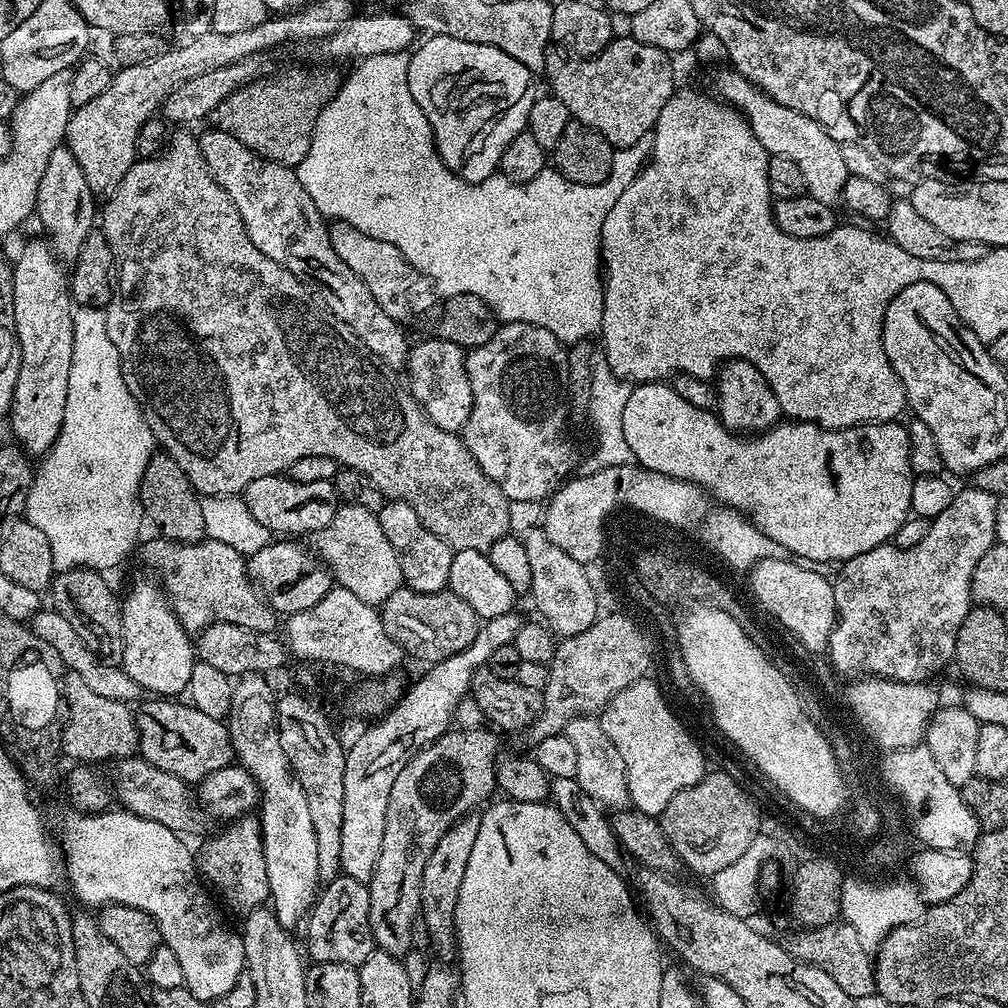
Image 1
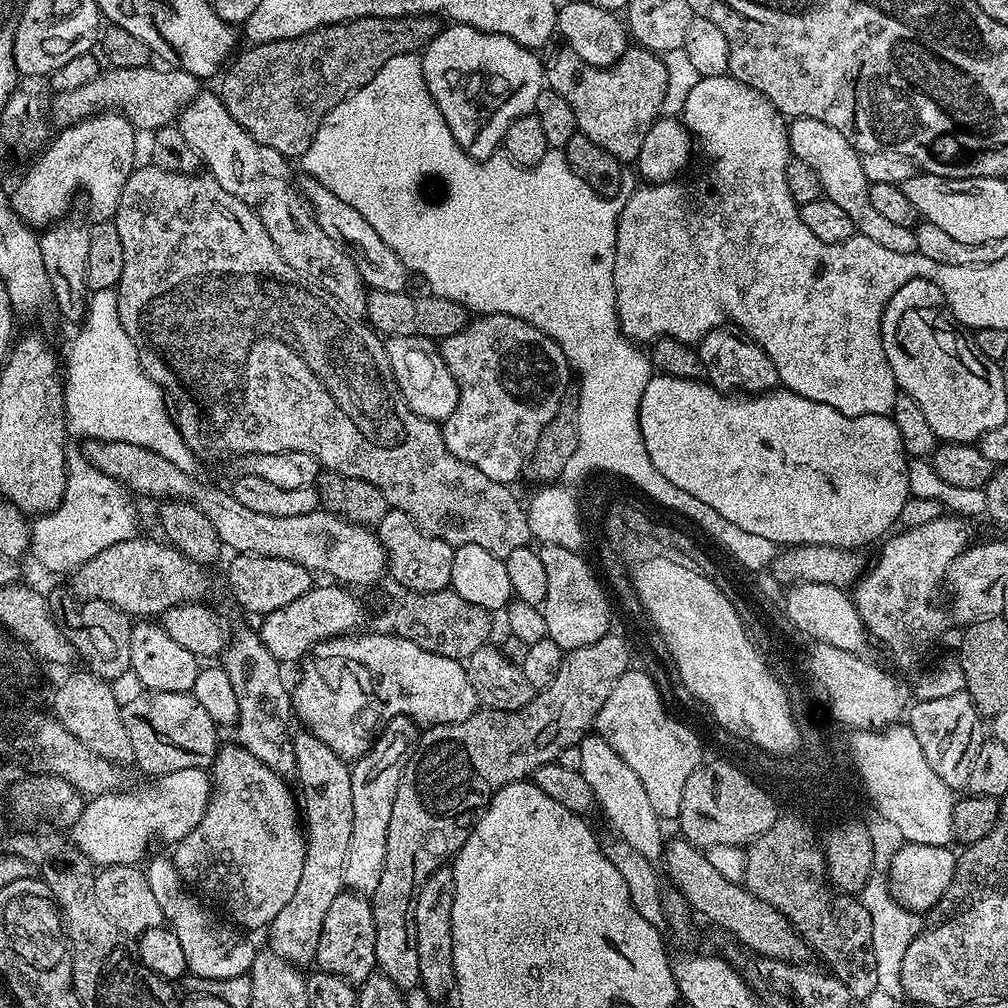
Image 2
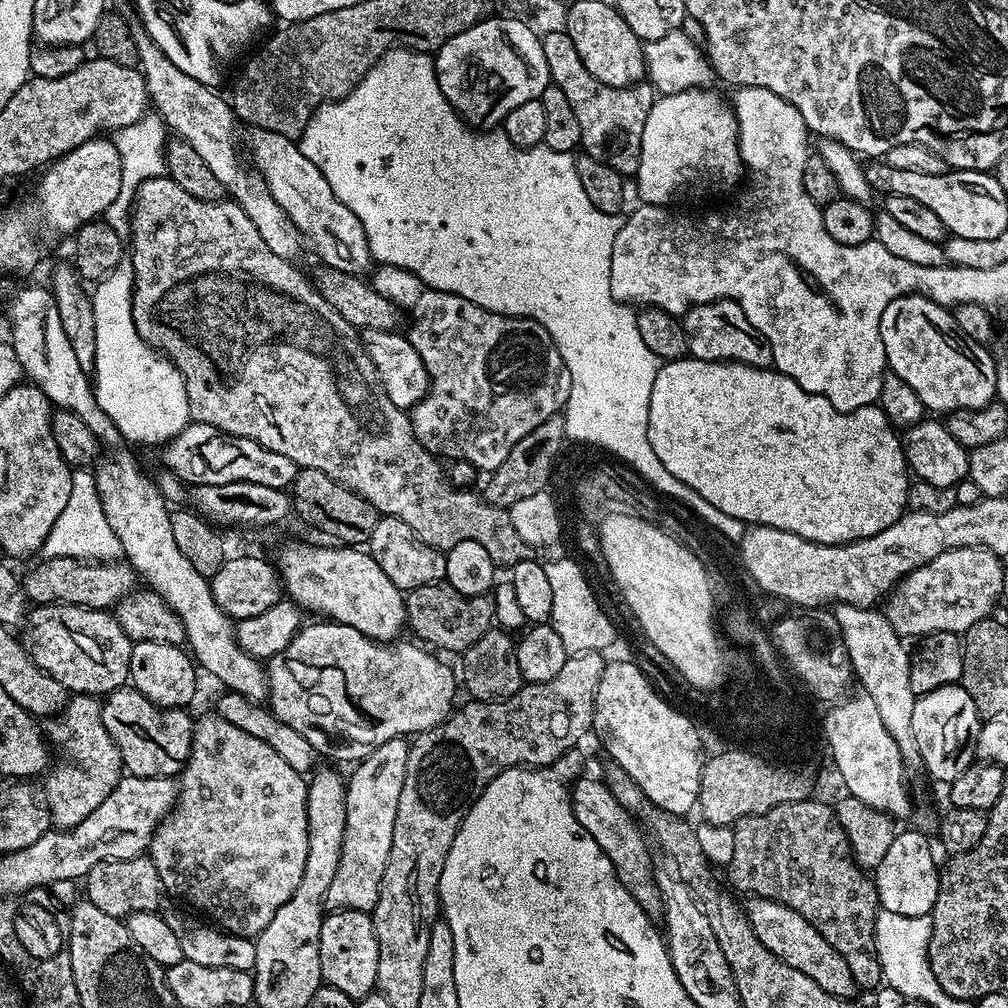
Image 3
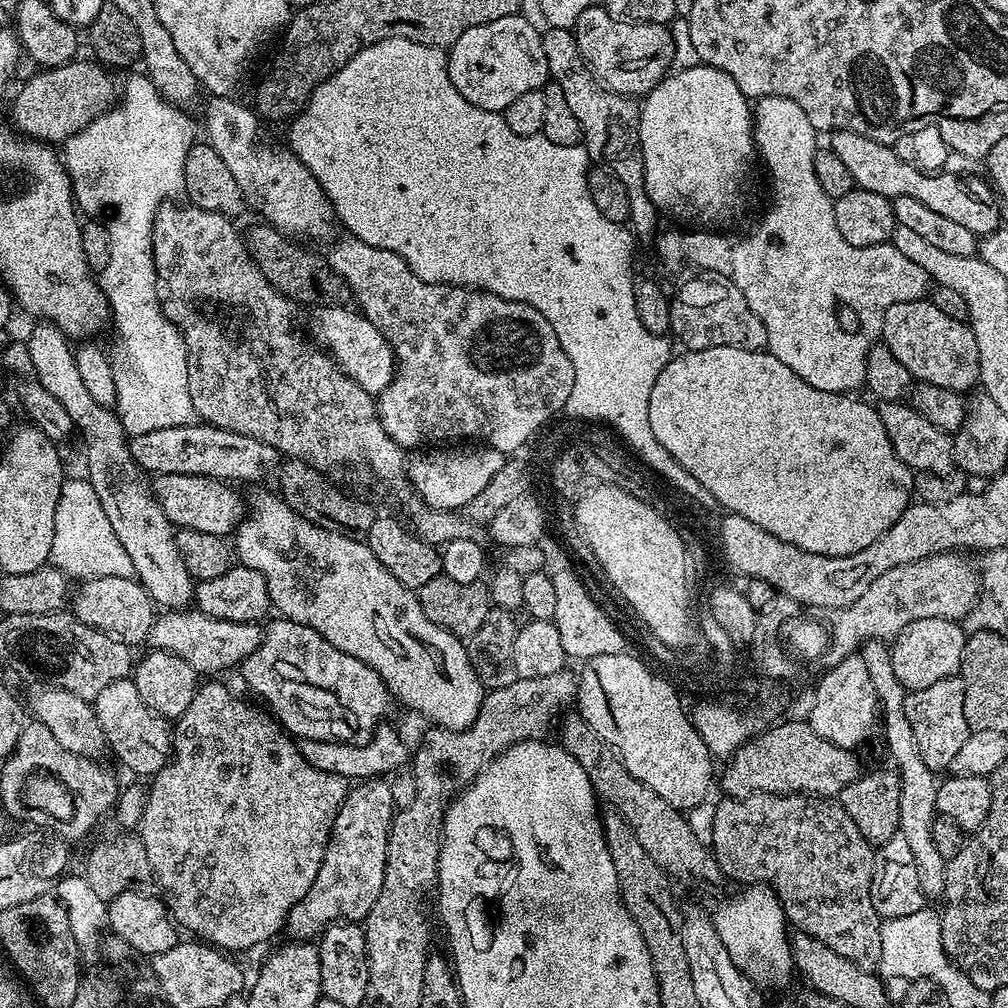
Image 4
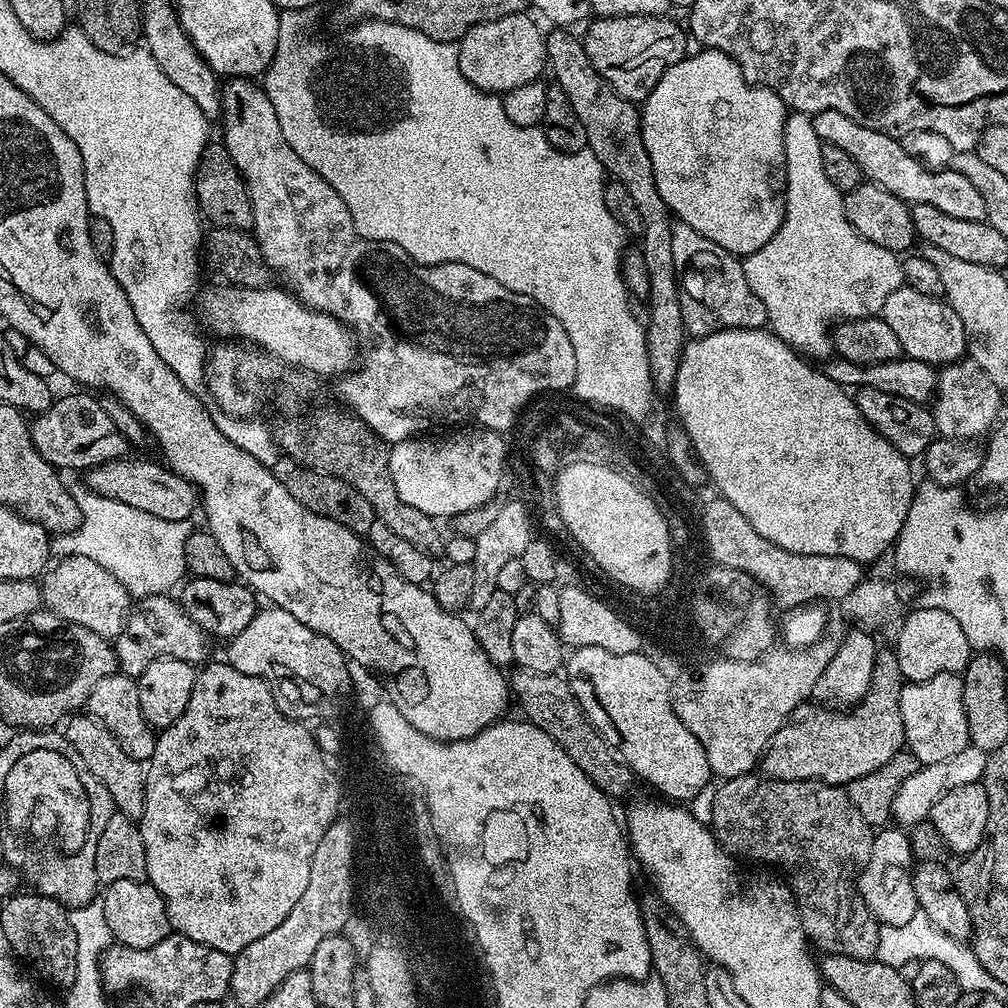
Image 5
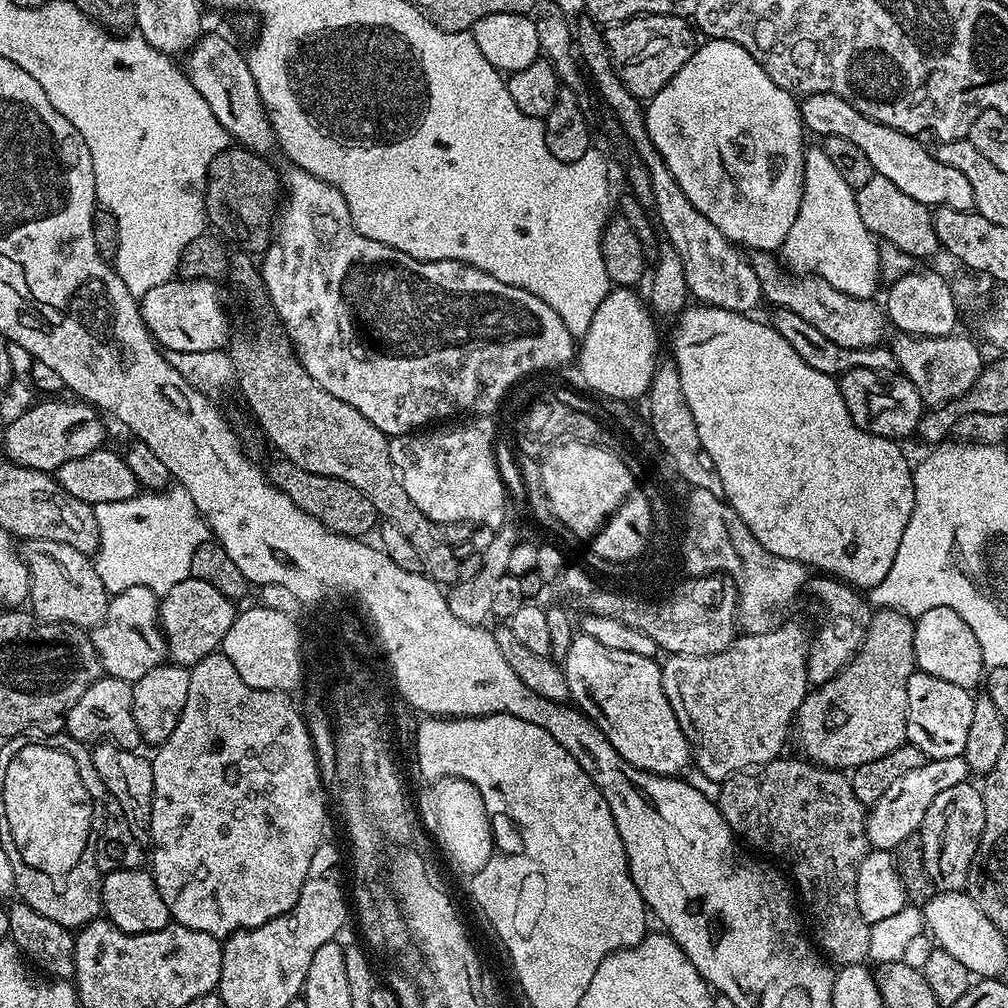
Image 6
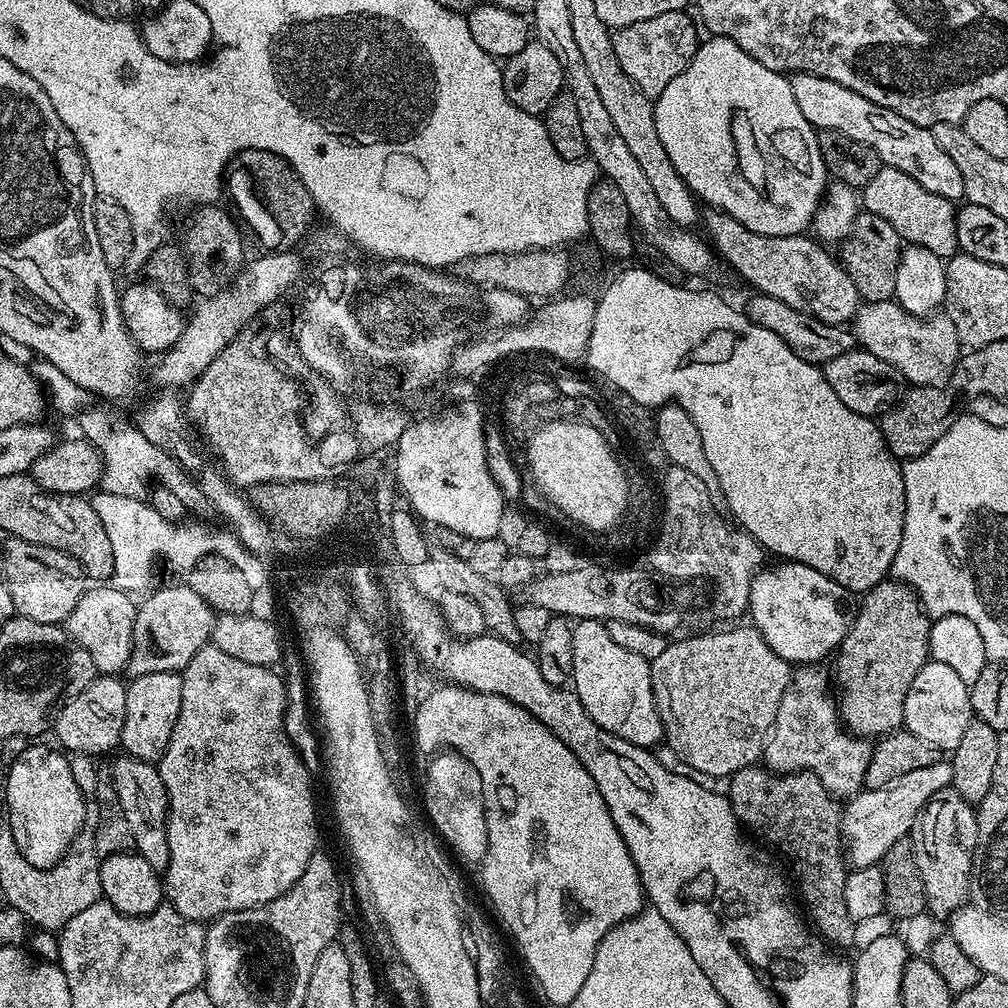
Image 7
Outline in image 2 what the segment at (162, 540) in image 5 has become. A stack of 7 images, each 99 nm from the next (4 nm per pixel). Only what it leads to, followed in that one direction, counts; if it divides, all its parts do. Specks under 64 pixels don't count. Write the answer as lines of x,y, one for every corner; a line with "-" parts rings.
82,454
69,455
66,463
68,477
62,502
52,512
45,512
44,515
37,516
31,521
32,547
30,556
31,559
36,559
48,572
68,574
94,558
102,550
114,546
114,542
126,542
133,539
137,532
136,508
132,505
133,497
123,484
106,474
102,474
102,470
95,468

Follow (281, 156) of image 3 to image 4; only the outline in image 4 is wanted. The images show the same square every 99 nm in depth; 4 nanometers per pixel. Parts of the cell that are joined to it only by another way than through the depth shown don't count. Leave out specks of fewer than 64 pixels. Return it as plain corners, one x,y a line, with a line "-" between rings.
212,96
204,112
202,128
208,131
207,143
211,144
218,157
226,162
230,174
241,187
247,207
261,212
263,219
278,231
292,238
309,236
312,240
324,240
332,232
334,209
322,186
306,170
306,166
291,148
284,146
272,149
268,144
259,144
260,124
257,113
251,107
239,104
239,99

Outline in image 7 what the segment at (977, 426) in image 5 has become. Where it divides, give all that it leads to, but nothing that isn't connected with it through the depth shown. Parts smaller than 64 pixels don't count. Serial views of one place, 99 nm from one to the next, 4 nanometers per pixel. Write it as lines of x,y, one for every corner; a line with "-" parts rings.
895,299
865,303
856,313
854,335
859,347
874,354
874,358
882,358
882,362
890,362
912,386
943,385
962,355
958,330
954,330
954,322
947,314
933,314
927,318
915,316

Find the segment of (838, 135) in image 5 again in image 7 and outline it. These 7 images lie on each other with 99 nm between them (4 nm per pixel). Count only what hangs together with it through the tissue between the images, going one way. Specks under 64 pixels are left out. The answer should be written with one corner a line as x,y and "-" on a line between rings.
798,72
791,81
798,107
813,128
838,130
846,134
846,138
854,138
854,142
870,146
878,154
881,165
910,174
910,178
914,178
920,186
926,186
930,194
942,194
942,198
953,202
964,196
962,174
958,174
958,166
954,166
950,154
938,146
931,128
918,126
902,118
902,114
894,114
894,110
886,110
870,102
870,98
862,98
862,94
833,80

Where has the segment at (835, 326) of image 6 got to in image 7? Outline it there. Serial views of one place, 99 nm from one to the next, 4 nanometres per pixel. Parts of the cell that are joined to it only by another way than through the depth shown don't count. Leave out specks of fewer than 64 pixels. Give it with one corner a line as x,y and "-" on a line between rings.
705,207
702,225
717,257
724,260
745,280
753,284
757,293
770,298
782,298
786,306
809,312
827,324
847,325
855,321
862,307
858,286
839,259
835,260
821,241
808,234
799,236
767,236
746,230
738,218
728,216
719,208

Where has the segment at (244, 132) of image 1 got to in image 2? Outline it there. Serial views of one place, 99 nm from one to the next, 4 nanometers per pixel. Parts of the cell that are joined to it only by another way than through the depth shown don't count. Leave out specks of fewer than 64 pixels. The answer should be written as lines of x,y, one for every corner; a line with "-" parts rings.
371,16
347,20
345,24
327,24
324,28
314,30
310,34
302,34
298,38
254,44
245,47
245,52
227,65
218,95
226,110
230,110
234,122
238,122
238,126
245,128
258,142
262,142
262,146
270,146
270,150
278,150
278,154
286,158
300,158
310,146
310,142
314,142
314,134
322,116
334,106
338,106
338,102
360,89
363,84
370,82
377,67
391,56
407,52
419,53
427,48
431,40
439,34
441,27
441,21
436,16

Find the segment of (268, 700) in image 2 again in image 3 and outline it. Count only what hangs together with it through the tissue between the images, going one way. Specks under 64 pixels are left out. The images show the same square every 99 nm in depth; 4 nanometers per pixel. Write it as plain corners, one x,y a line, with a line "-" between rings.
124,448
101,455
94,475
106,522
110,530
118,534
127,563
132,565
137,577
145,579
147,587
158,593
172,607
174,614
178,614
195,663
203,671
205,668
210,675
217,676
227,691
237,692
257,702
267,701
268,674
265,665
238,646
236,625
232,617
224,613
222,606
214,602
209,577
198,574
198,570
194,570
183,556
182,550
178,550
174,533
170,530
170,505
153,477
151,480

